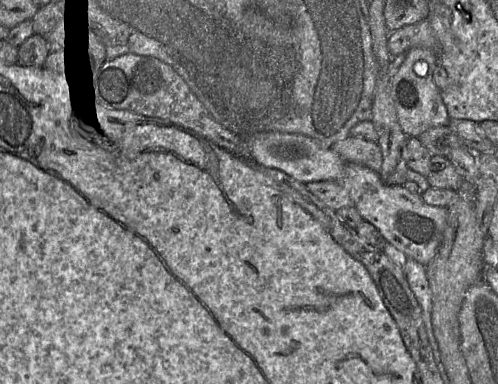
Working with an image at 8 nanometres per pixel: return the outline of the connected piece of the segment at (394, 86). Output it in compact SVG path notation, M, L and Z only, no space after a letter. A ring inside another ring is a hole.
M413 47L407 51L398 72L390 77L390 93L398 122L408 137L419 137L428 129L447 125L451 121L441 96L442 90L433 80L433 71L438 63L439 59L433 50Z

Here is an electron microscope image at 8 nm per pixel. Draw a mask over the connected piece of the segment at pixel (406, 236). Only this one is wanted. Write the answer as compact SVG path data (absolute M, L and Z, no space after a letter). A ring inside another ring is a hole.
M262 131L244 137L244 142L250 158L262 166L278 169L302 183L335 181L343 185L363 220L371 223L389 244L407 257L425 267L435 257L442 241L448 208L425 203L421 195L411 193L403 185L384 184L378 172L344 161L331 148L303 134Z

